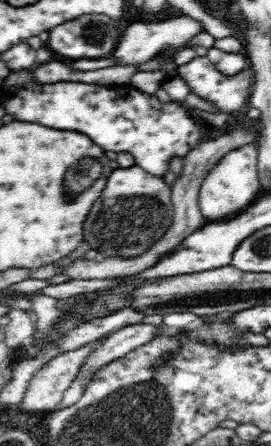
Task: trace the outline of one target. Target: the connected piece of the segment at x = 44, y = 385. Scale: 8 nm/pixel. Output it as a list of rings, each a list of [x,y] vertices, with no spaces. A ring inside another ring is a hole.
[[[103,339],[93,340],[77,350],[63,352],[49,360],[45,366],[41,366],[29,380],[19,408],[29,412],[55,411],[85,359],[102,343]]]

